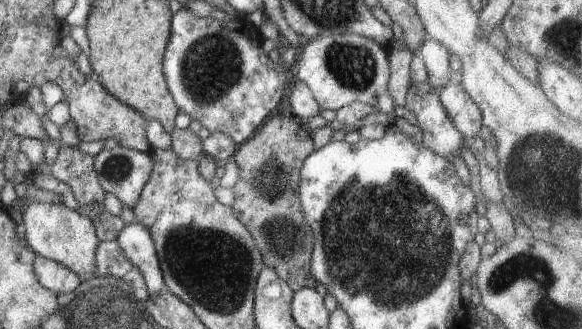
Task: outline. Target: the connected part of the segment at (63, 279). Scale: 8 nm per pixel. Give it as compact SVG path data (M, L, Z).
M35 255L33 265L38 282L56 294L72 292L81 283L80 278L72 270L43 256Z

